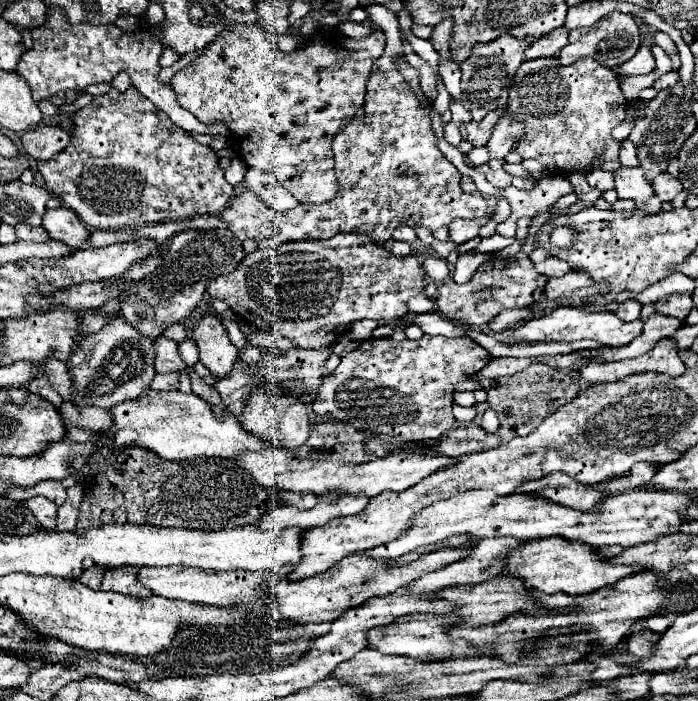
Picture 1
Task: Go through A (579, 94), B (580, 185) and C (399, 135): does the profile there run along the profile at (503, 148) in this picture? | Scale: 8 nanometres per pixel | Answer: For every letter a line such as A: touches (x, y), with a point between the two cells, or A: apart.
A: touches (524, 126)
B: apart
C: apart

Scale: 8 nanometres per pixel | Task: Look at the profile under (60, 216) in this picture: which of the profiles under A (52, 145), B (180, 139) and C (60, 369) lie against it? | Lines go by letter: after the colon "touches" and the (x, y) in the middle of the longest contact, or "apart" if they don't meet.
A: apart
B: touches (77, 216)
C: apart

